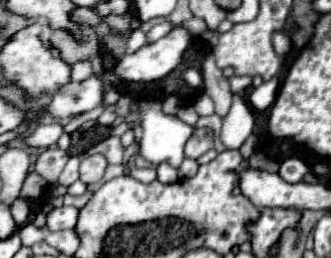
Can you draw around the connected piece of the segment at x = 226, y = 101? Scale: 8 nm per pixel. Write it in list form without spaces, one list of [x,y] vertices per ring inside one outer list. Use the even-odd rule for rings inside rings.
[[[208,55],[204,59],[202,77],[204,77],[204,93],[210,95],[212,101],[216,103],[216,115],[226,117],[230,111],[230,105],[232,105],[232,91],[228,85],[228,79],[216,67],[212,55]]]

